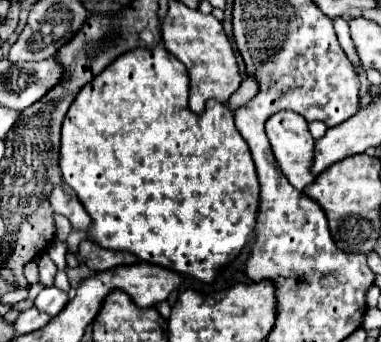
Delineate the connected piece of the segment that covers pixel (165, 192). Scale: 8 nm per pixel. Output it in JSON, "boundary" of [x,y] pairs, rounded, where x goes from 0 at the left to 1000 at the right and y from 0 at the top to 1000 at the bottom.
{"boundary":[[[425,129],[409,140],[352,140],[304,170],[283,199],[273,199],[231,251],[210,263],[199,298],[189,298],[168,363],[163,363],[163,415],[157,415],[157,491],[168,532],[205,567],[215,602],[241,637],[241,673],[231,673],[236,702],[252,702],[283,731],[325,731],[357,743],[367,760],[394,772],[420,772],[441,789],[462,789],[483,807],[504,807],[535,830],[556,830],[583,784],[604,772],[656,702],[656,678],[672,661],[677,620],[677,515],[656,456],[656,433],[614,368],[614,333],[598,310],[572,292],[549,289],[530,333],[509,333],[493,316],[493,216],[483,187],[467,181]]]}

